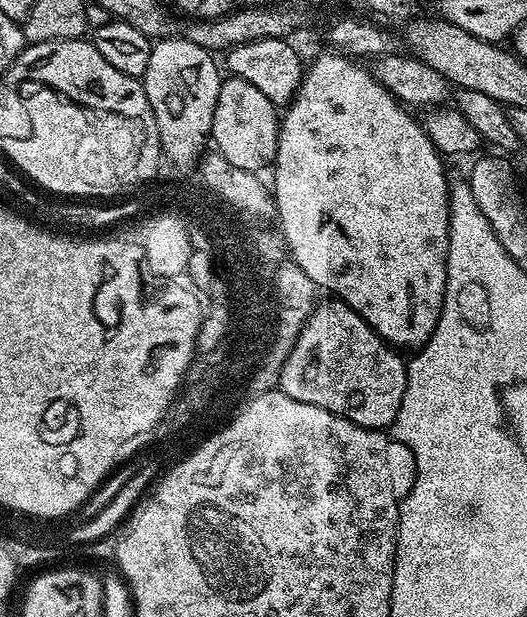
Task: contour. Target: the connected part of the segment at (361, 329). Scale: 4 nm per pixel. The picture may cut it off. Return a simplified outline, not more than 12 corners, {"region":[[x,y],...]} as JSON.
{"region":[[339,299],[317,304],[279,392],[387,430],[405,358]]}

